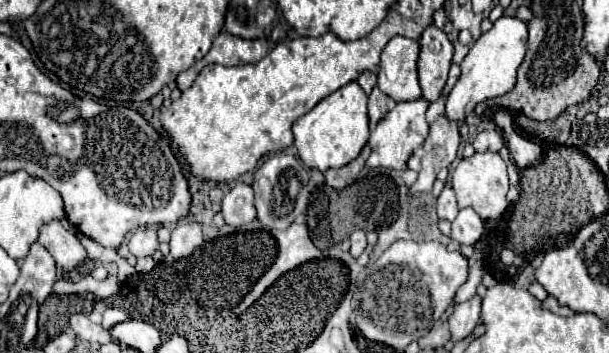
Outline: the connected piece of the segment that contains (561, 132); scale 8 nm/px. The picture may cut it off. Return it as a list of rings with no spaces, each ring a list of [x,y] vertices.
[[[577,105],[569,107],[563,115],[559,115],[555,121],[547,121],[547,123],[537,123],[537,121],[531,121],[523,115],[517,117],[517,125],[527,131],[529,135],[545,141],[545,143],[559,143],[559,145],[565,145],[567,139],[569,139],[569,133],[571,133],[571,123],[575,119],[575,113],[577,113]]]

